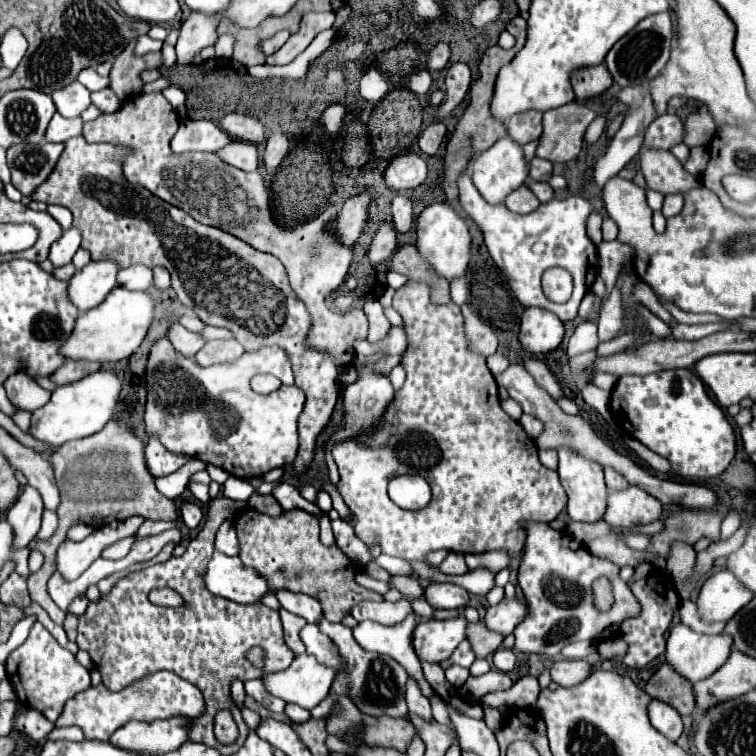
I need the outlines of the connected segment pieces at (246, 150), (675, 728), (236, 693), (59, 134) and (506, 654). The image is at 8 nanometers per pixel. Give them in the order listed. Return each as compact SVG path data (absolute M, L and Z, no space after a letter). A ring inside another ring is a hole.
M232 141L222 151L218 149L216 155L226 161L232 167L238 167L242 171L256 171L258 169L258 151L252 143L246 141Z
M652 699L650 707L648 707L648 717L650 717L652 727L658 729L666 739L676 741L682 735L682 719L674 707L670 707L658 699Z
M238 679L232 683L232 699L234 699L234 703L236 703L236 707L238 707L238 709L242 709L242 707L244 707L246 691L244 691L244 683L242 683L242 681L238 681Z
M54 113L48 129L46 129L46 141L54 141L54 143L64 143L72 137L82 135L82 117L74 117L74 119L66 119L60 113Z
M499 648L493 655L493 663L500 671L512 671L518 659L512 649Z

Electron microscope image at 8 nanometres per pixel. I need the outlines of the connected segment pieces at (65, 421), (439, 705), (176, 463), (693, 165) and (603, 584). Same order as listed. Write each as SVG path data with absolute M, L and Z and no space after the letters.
M96 371L76 383L54 389L50 401L32 413L30 435L44 443L50 443L52 447L60 447L72 439L82 439L98 433L112 419L120 389L122 381L112 371Z
M434 697L430 703L432 703L432 715L434 715L434 719L436 719L438 723L446 723L446 725L450 725L448 715L446 715L446 701L440 699L440 697Z
M154 437L148 441L148 447L146 447L146 467L150 469L150 473L154 477L170 475L172 471L180 469L188 459L190 457L176 455L176 453L170 453L170 451L162 449L160 441L154 439Z
M692 147L688 159L682 163L682 167L684 167L688 173L699 176L704 173L704 169L706 169L706 165L708 165L708 159L710 159L710 157L708 157L708 153L706 153L704 147Z
M600 577L598 581L594 581L594 605L598 611L606 611L610 609L614 601L614 595L612 595L612 585L606 577Z

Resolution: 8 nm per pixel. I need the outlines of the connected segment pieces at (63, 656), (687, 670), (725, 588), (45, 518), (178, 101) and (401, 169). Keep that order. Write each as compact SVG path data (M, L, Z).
M34 623L24 645L20 645L8 657L6 675L8 681L14 685L16 697L20 691L20 703L40 711L52 723L58 719L68 699L90 687L90 673L76 661L76 657L68 649L58 645L58 641L44 629L42 623Z
M676 625L670 631L668 643L666 643L666 663L678 673L682 675L686 681L698 683L706 677L710 677L730 655L730 643L732 639L724 633L720 635L700 635L696 631L692 631L688 625Z
M722 569L714 575L710 575L704 585L700 587L696 605L698 605L698 615L706 623L716 623L716 621L728 621L734 617L738 609L742 609L754 593L746 589L734 573L728 569Z
M44 509L42 513L42 527L38 531L38 539L48 539L58 527L58 517L56 517L56 511L50 511L50 509Z
M170 85L170 87L166 87L164 91L162 91L162 95L172 103L172 107L174 109L178 109L184 101L186 101L186 95L184 95L184 91L182 89L178 89L178 87L174 87L174 85Z
M400 155L392 159L384 179L390 189L402 191L418 187L426 179L426 173L428 173L426 161L420 155Z

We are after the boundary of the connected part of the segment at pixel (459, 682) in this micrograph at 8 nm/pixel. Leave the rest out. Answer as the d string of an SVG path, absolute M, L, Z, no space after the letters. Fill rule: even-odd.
M452 665L450 669L446 669L446 679L448 679L448 683L452 683L454 687L462 687L468 677L470 677L468 669L464 669L464 667L460 667L460 665Z

